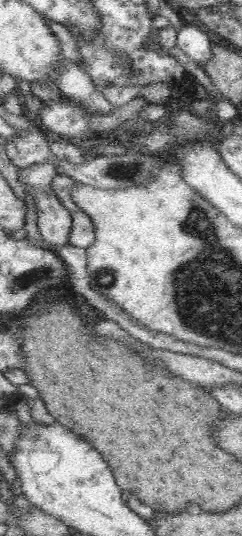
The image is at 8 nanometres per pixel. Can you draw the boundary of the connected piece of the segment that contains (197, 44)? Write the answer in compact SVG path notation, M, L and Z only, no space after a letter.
M184 24L178 33L177 46L190 56L195 63L202 63L204 66L206 61L212 56L212 37L208 33L201 31L195 24Z

